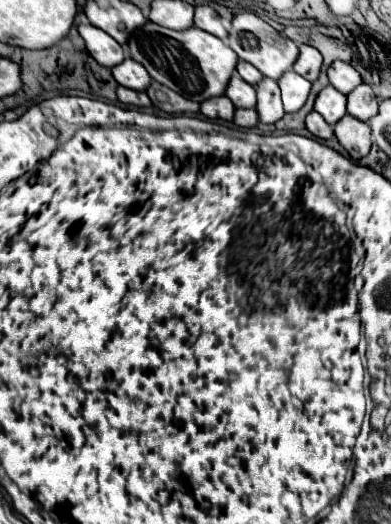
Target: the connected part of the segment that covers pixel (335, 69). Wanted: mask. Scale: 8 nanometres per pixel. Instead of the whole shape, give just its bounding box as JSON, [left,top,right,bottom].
[327,61,361,95]

